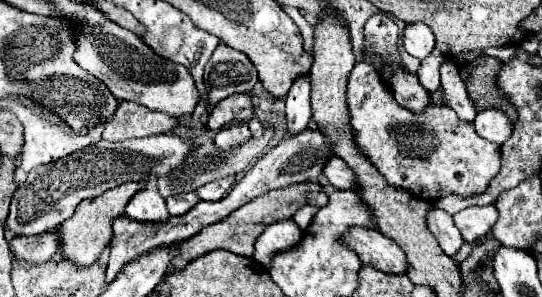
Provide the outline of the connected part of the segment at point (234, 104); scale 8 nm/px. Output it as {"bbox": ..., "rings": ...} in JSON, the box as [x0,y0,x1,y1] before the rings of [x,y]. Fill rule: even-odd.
{"bbox":[205,95,253,129],"rings":[[[231,95],[223,101],[219,101],[213,111],[205,119],[207,129],[221,129],[233,119],[251,119],[253,117],[253,103],[249,95]]]}

